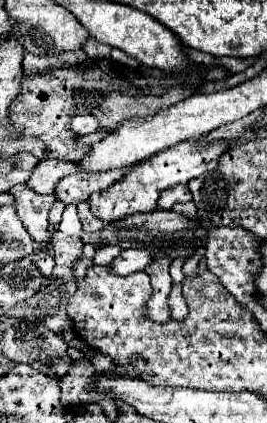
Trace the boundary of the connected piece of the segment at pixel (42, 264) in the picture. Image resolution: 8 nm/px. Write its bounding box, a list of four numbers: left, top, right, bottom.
[31,250,53,274]

